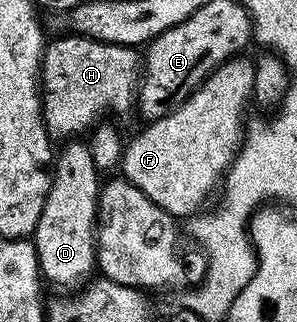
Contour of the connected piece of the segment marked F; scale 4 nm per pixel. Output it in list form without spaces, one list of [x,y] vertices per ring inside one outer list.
[[[232,57],[216,68],[203,81],[202,86],[191,93],[185,103],[145,127],[130,143],[124,145],[120,160],[122,177],[137,186],[151,202],[176,218],[190,217],[203,207],[209,193],[220,185],[226,171],[239,151],[245,132],[245,104],[250,102],[255,91],[255,66],[245,57]]]

